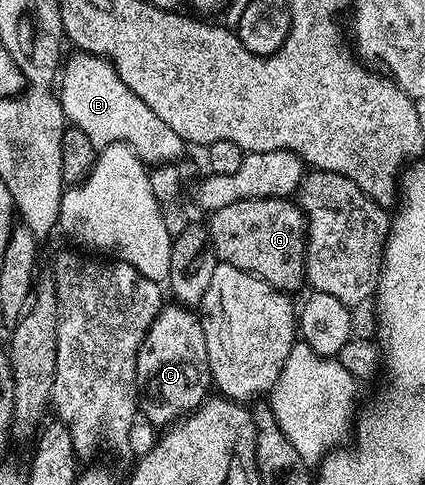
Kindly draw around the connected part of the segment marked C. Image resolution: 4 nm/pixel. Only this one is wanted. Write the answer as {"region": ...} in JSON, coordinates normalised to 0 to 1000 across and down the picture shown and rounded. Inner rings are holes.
{"region":[[[431,629],[402,631],[379,631],[320,738],[325,847],[374,885],[393,882],[442,849],[459,847],[492,821],[501,796],[468,647]]]}

